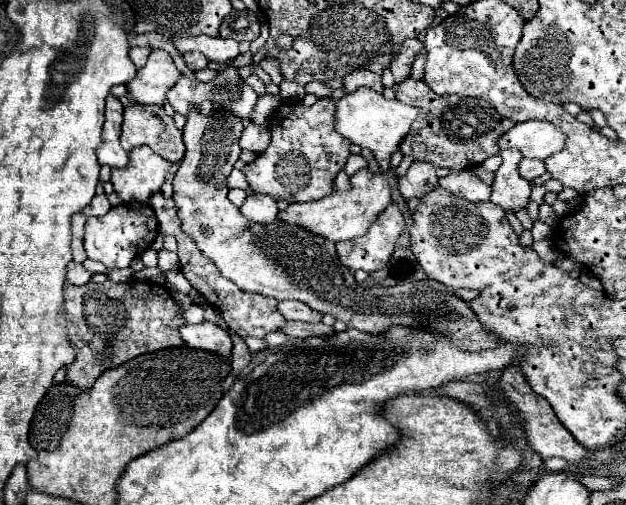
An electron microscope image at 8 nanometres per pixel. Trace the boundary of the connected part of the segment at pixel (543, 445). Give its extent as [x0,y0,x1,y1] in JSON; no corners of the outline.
[498,366,588,466]

